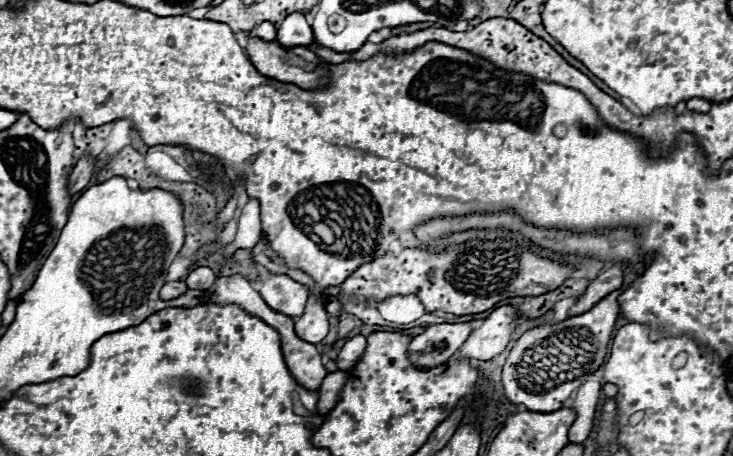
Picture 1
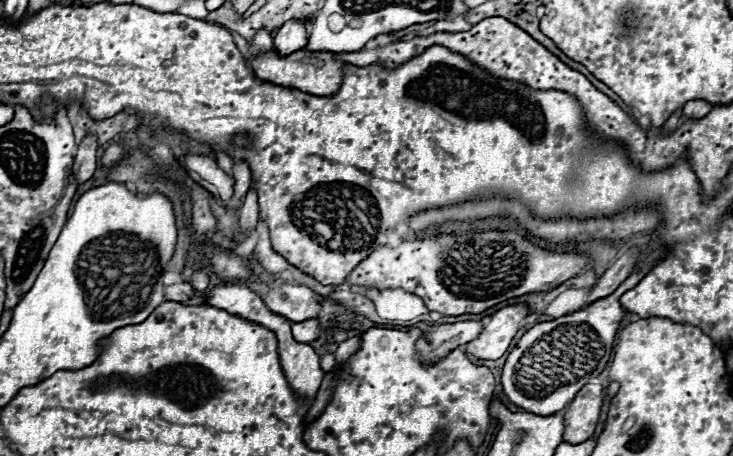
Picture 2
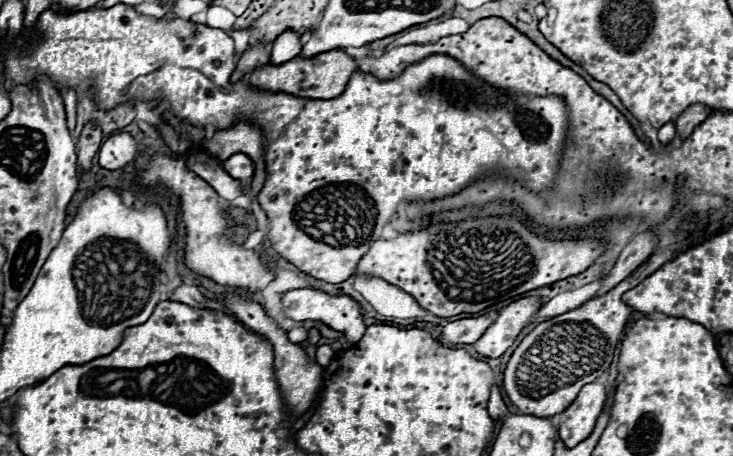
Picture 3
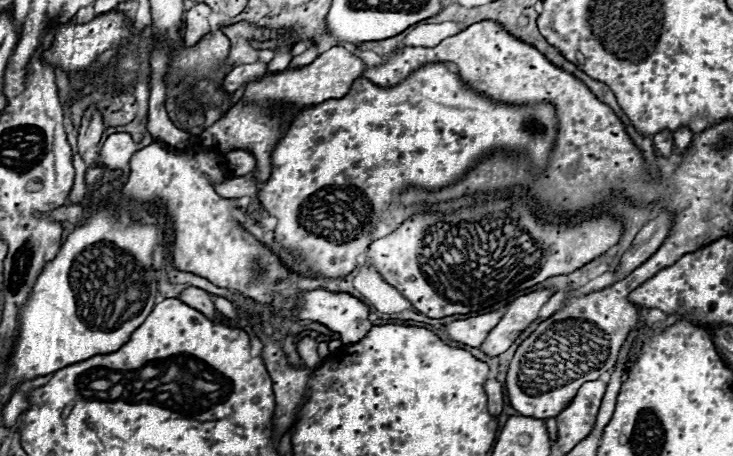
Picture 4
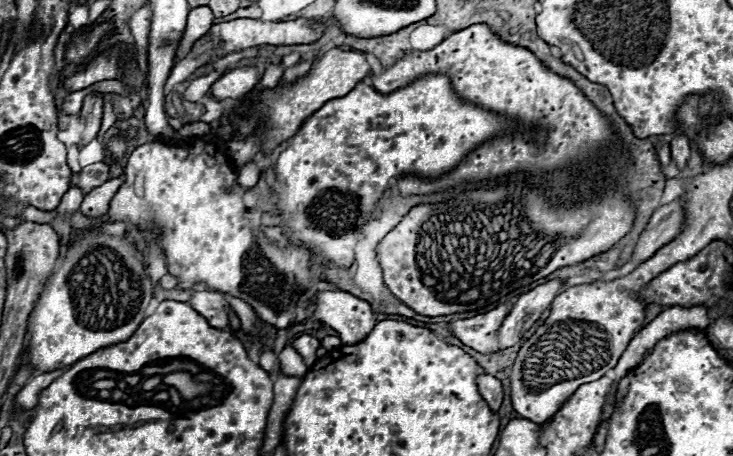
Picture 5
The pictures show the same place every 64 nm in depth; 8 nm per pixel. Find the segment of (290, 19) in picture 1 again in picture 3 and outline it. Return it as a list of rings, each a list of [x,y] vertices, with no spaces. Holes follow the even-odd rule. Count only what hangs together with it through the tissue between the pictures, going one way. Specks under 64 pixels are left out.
[[[284,30],[272,44],[272,64],[282,64],[284,60],[292,60],[292,56],[298,56],[302,52],[300,34],[296,30]]]

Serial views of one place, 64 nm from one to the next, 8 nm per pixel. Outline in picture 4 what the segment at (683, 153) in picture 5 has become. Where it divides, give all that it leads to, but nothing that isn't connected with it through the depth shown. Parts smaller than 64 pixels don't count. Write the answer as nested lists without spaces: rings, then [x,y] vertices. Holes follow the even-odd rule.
[[[680,126],[676,132],[674,132],[674,144],[676,148],[682,152],[684,148],[688,148],[688,144],[692,142],[692,130],[688,126]]]

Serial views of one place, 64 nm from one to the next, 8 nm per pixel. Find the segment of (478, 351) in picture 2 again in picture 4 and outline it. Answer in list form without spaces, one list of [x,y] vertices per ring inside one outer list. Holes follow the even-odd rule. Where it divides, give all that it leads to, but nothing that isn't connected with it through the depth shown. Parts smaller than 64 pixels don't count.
[[[538,290],[510,302],[500,322],[490,330],[490,334],[482,342],[480,350],[488,356],[498,356],[506,352],[514,344],[514,340],[520,336],[520,332],[538,318],[540,308],[548,302],[550,296],[552,292]]]

